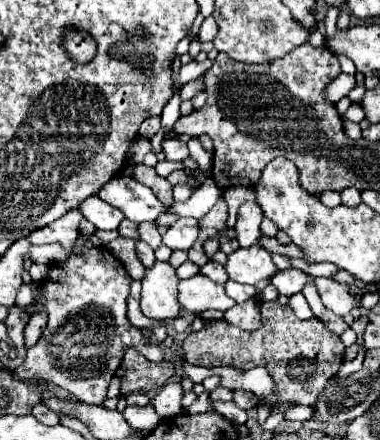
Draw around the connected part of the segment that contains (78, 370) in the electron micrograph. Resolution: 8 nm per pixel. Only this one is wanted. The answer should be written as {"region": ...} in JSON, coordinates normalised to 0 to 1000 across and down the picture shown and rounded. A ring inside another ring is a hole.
{"region":[[[247,561],[226,575],[189,575],[163,598],[137,598],[116,634],[126,739],[111,770],[68,798],[68,820],[42,834],[42,852],[63,866],[153,875],[221,916],[263,920],[332,789],[353,789],[387,816],[421,823],[421,784],[379,782],[374,748],[353,743],[332,720],[342,643],[347,630],[326,598],[284,566]]]}

